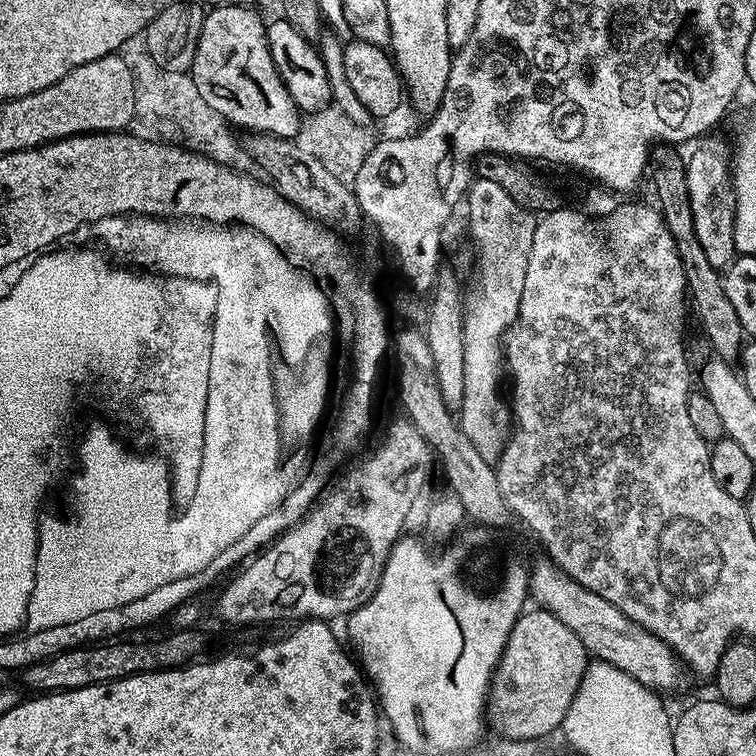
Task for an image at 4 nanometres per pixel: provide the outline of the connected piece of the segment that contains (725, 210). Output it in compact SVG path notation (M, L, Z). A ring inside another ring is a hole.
M712 138L701 139L695 145L697 148L692 157L687 157L686 187L693 210L694 231L706 252L707 261L716 269L727 270L738 255L734 242L736 200L730 191L730 148L720 140L708 139Z

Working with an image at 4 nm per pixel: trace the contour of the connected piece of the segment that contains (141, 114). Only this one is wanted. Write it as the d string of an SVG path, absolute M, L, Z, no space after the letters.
M144 32L126 38L116 54L129 67L134 79L134 114L128 123L129 135L143 140L161 141L170 130L180 130L184 135L202 143L201 151L226 168L248 174L256 163L247 147L236 138L237 133L228 120L218 110L207 105L206 100L197 94L192 77L187 72L164 71L154 62L147 49Z

